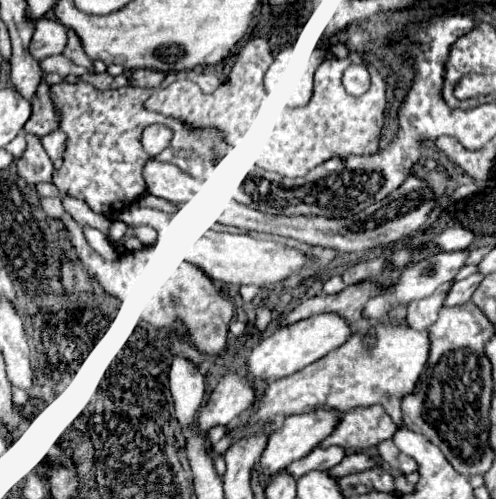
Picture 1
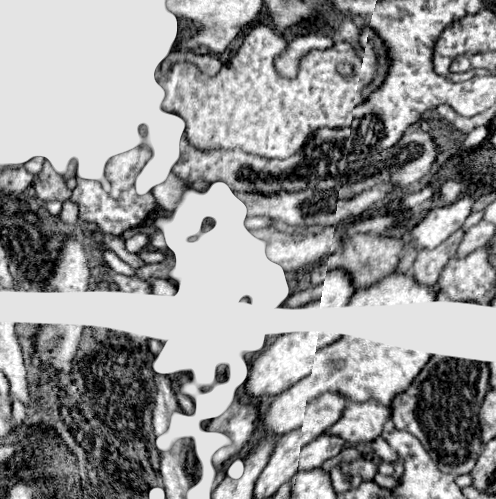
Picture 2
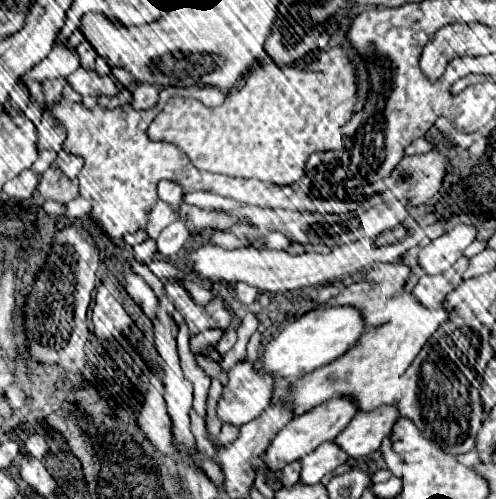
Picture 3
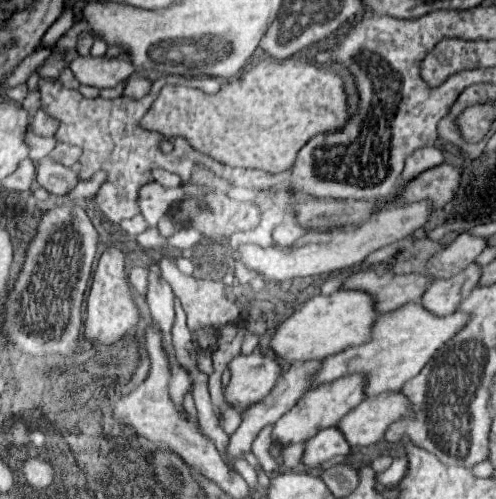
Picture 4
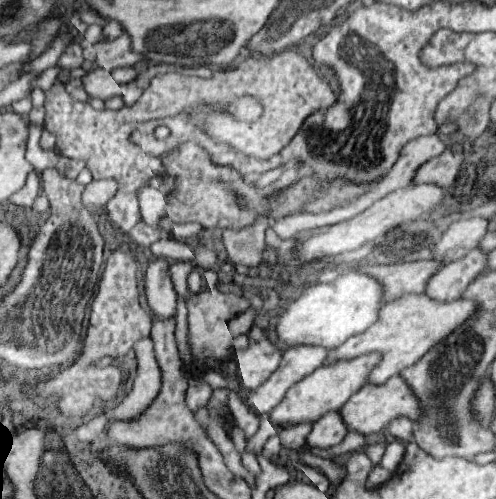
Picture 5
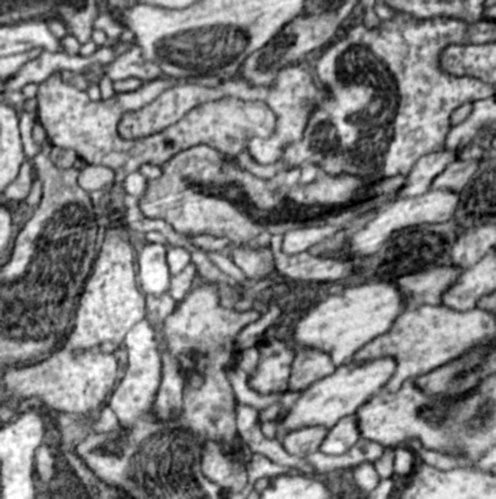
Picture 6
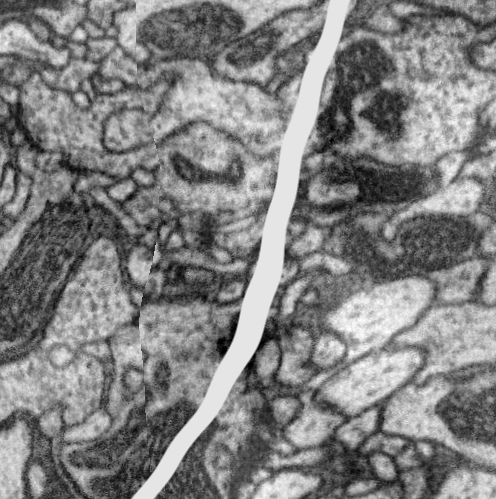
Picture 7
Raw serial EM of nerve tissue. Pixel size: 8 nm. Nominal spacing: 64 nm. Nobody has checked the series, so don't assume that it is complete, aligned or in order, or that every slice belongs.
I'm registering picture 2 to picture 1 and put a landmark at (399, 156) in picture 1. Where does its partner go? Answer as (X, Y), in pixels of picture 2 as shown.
(390, 116)

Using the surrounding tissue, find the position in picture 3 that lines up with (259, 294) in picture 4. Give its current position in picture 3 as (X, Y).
(261, 305)

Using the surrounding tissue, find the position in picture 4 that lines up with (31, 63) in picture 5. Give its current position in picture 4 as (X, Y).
(25, 52)

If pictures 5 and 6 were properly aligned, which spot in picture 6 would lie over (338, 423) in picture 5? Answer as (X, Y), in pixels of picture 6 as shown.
(344, 434)

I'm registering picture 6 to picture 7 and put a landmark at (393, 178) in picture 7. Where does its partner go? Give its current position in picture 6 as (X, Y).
(378, 182)

